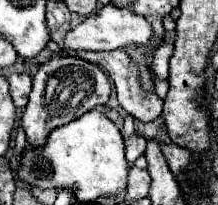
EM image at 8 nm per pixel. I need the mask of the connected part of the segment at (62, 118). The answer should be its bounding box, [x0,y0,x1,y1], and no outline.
[22,55,110,147]

